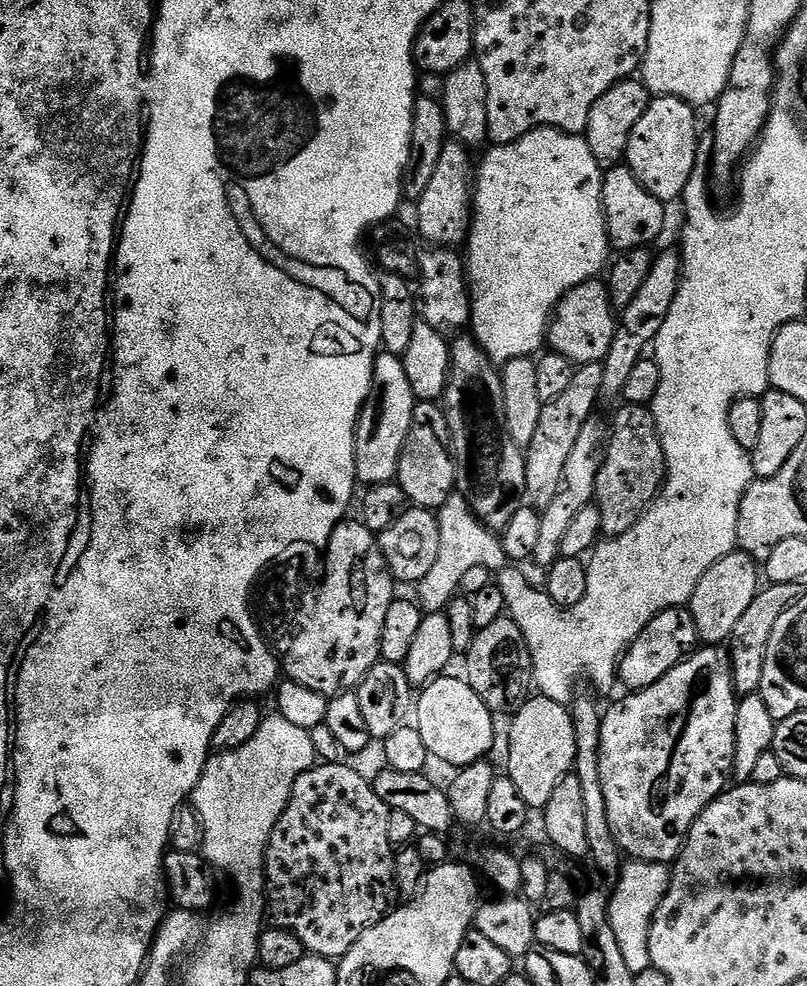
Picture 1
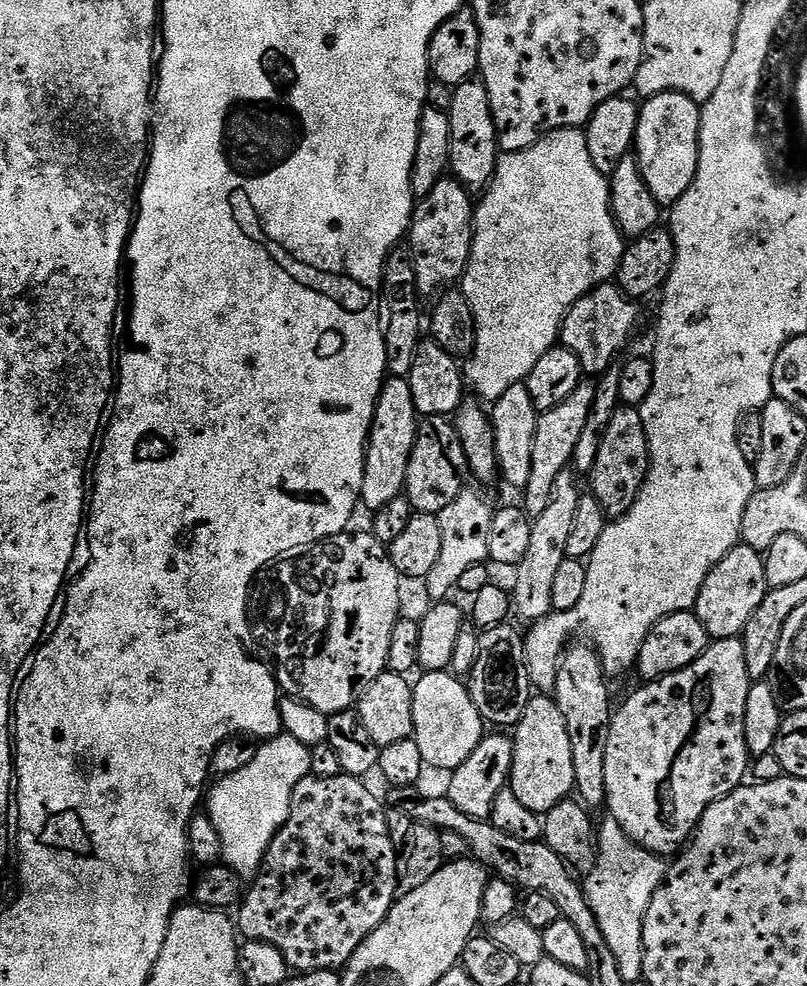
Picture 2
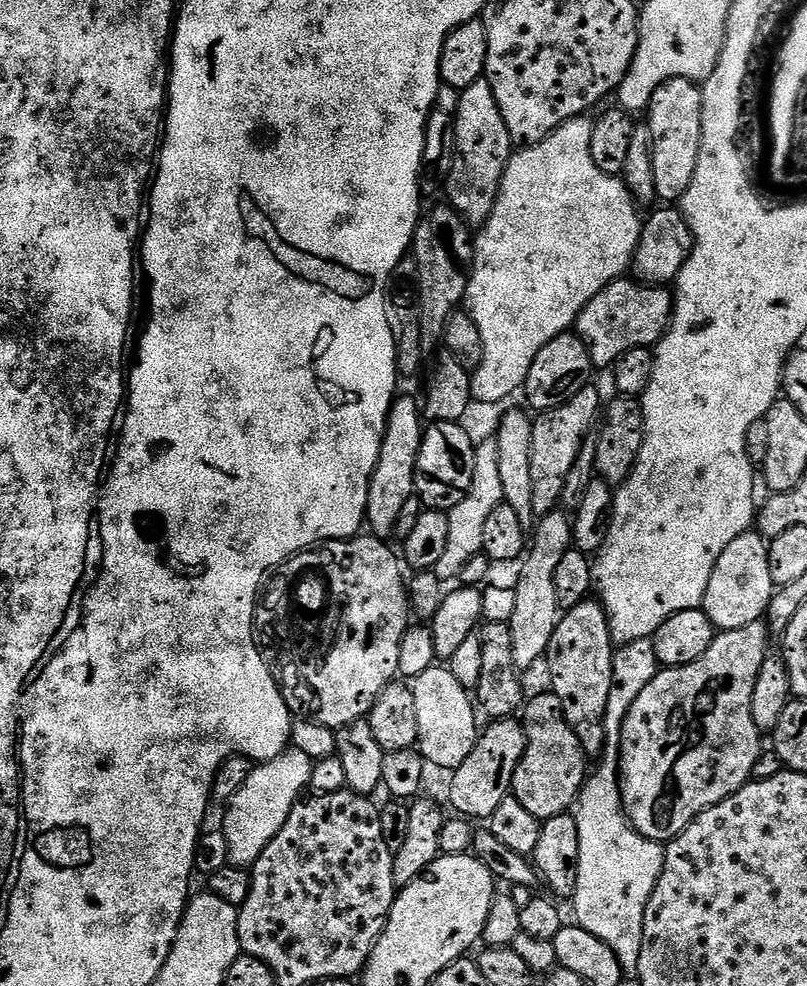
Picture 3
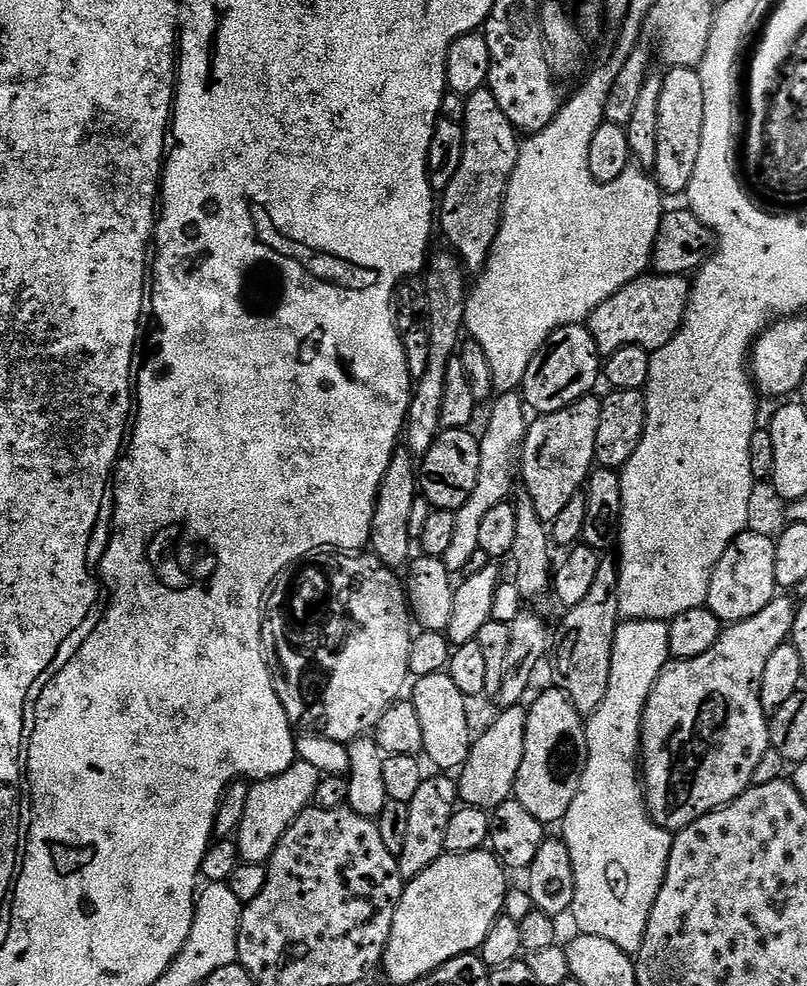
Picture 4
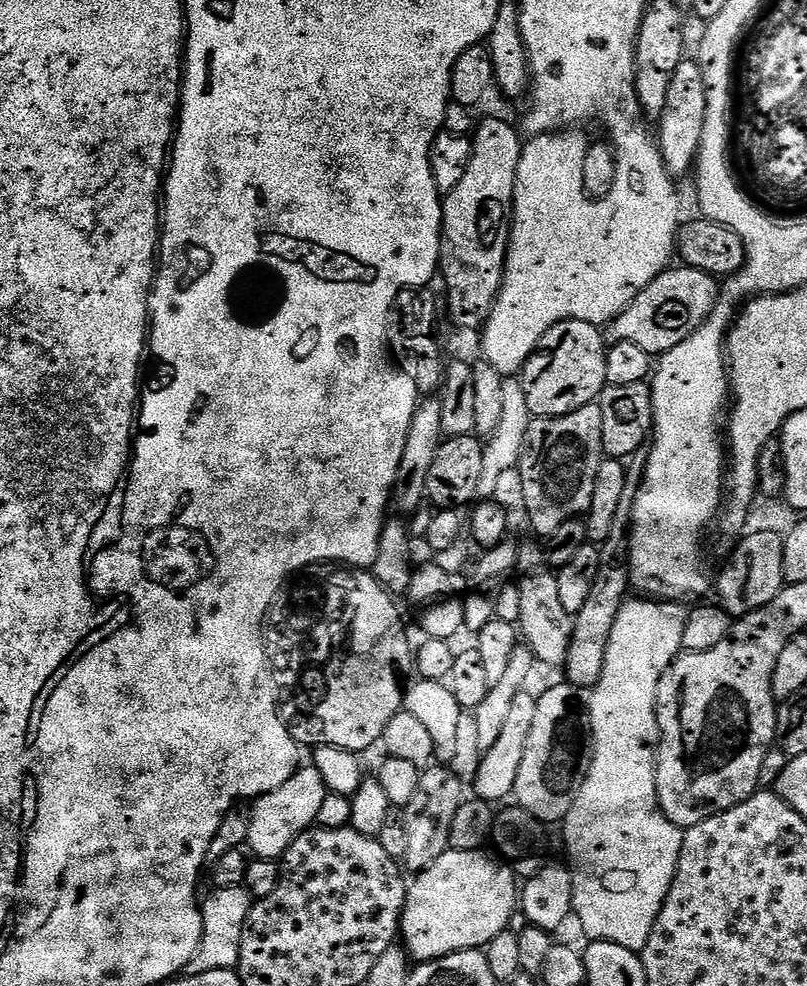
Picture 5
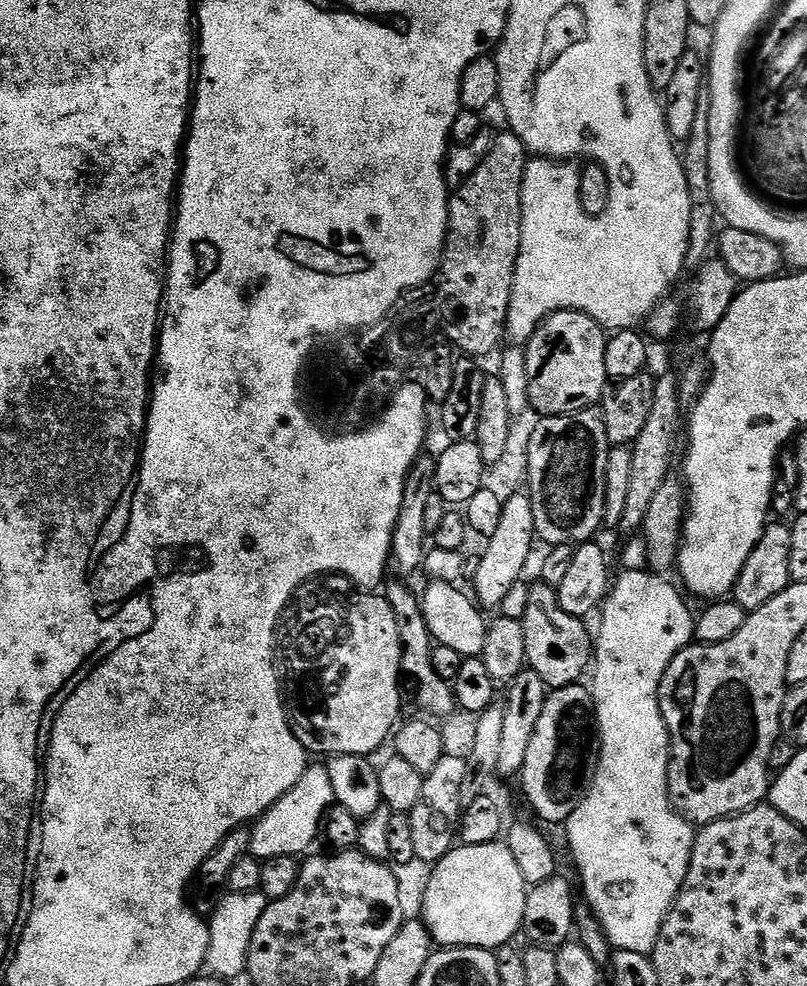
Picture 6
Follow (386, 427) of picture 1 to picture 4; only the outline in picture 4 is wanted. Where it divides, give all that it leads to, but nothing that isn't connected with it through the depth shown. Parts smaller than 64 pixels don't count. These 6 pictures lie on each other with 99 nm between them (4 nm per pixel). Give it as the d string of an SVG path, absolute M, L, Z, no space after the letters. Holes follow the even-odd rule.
M398 450L393 454L390 466L382 478L382 486L378 490L376 509L374 510L374 522L372 523L372 538L370 541L372 555L379 558L390 569L403 569L413 555L414 542L410 538L410 513L417 495L417 461L411 452Z

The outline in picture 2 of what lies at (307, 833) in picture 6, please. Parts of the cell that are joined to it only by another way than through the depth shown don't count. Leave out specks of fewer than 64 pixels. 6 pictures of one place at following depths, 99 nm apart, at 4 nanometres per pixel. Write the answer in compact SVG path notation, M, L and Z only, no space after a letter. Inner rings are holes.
M281 734L265 739L257 747L254 762L250 762L250 766L238 770L238 774L219 777L215 781L216 785L214 785L215 783L211 785L206 796L206 815L214 822L214 830L218 834L222 846L223 863L233 868L240 877L252 878L260 871L270 842L276 837L278 830L290 814L292 792L298 786L298 782L302 782L302 778L310 775L311 770L312 754L308 747L302 742L298 742L298 738Z

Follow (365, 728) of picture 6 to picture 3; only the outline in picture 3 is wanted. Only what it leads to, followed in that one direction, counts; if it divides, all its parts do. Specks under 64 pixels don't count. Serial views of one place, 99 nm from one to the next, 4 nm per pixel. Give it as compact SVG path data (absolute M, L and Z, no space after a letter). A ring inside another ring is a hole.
M357 534L350 540L332 540L332 552L334 554L332 580L336 580L336 592L340 592L340 596L344 596L344 604L348 604L348 616L344 620L344 636L340 636L340 648L336 648L336 652L332 652L332 660L328 660L328 668L324 668L324 676L320 676L320 684L316 684L316 688L320 688L320 709L322 709L320 716L324 716L324 721L321 722L321 725L333 730L346 726L355 720L365 719L368 711L374 706L378 694L382 694L385 686L397 679L400 671L398 666L398 650L400 649L404 632L410 626L410 605L408 603L406 575L404 576L405 569L402 567L401 557L397 553L395 556L388 547L389 545L385 541L371 534Z

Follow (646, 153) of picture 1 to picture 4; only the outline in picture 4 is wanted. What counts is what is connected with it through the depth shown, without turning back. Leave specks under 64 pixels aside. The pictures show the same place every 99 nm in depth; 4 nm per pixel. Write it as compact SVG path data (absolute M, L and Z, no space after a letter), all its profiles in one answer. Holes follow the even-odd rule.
M669 67L663 73L662 98L658 98L658 158L654 169L654 184L661 193L672 196L687 193L690 178L694 178L694 166L698 166L698 149L704 137L706 114L706 90L702 90L702 78L696 68Z

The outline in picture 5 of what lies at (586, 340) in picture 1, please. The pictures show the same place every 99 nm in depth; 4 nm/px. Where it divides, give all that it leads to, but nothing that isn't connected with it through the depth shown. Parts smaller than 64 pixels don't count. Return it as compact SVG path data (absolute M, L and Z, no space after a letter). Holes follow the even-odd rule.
M670 266L650 286L646 286L606 326L606 340L609 345L618 342L634 342L642 346L653 358L659 358L665 352L674 350L692 332L697 332L704 320L712 313L712 307L720 296L721 285L717 277L697 268Z

